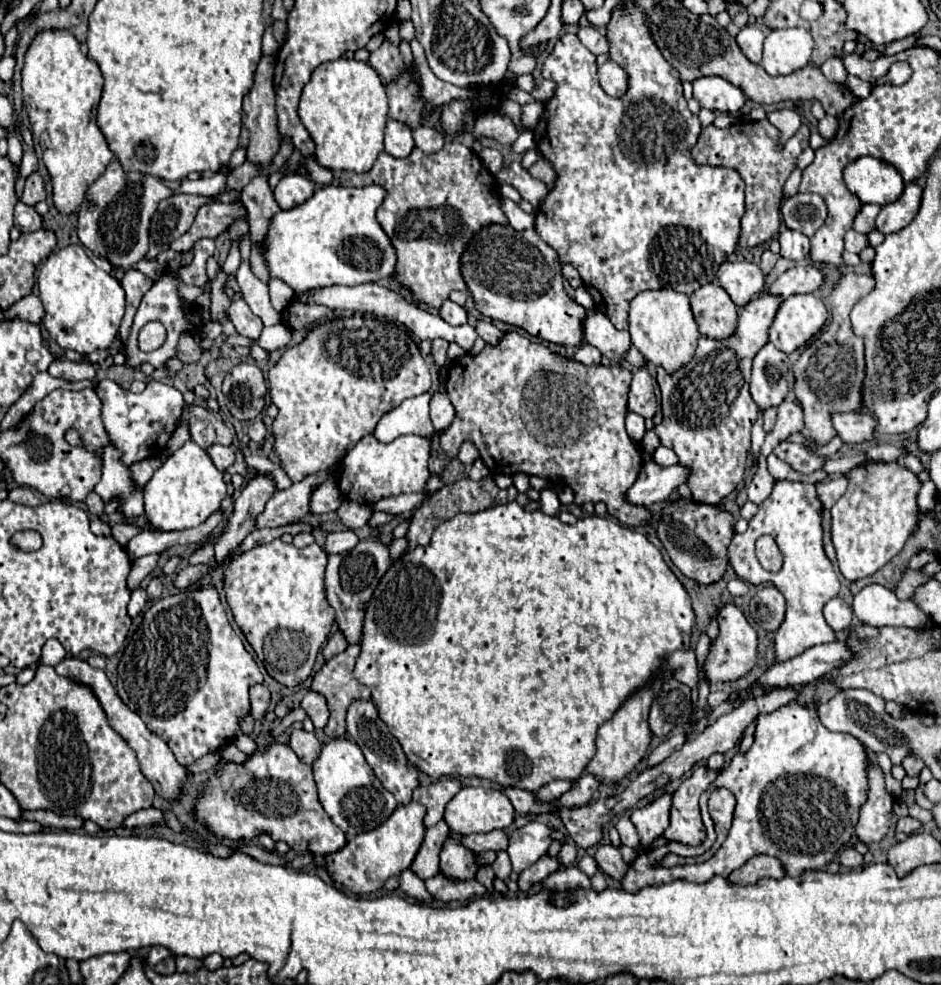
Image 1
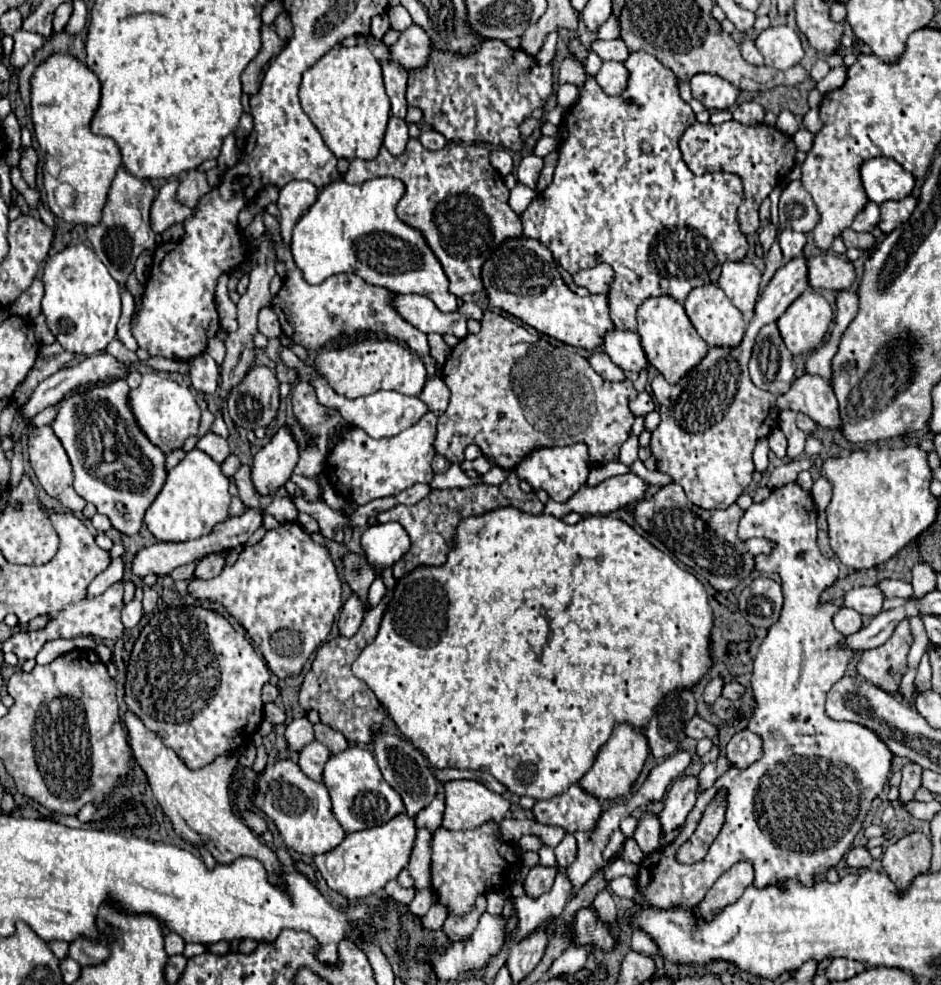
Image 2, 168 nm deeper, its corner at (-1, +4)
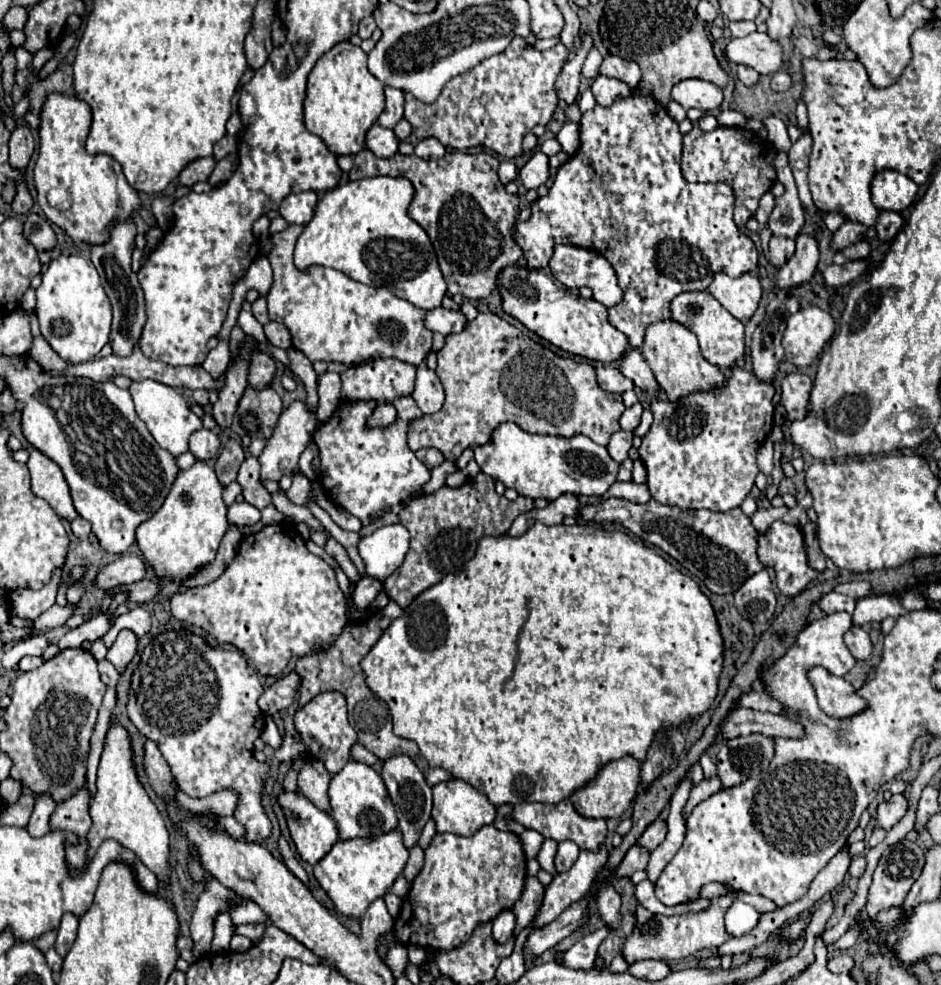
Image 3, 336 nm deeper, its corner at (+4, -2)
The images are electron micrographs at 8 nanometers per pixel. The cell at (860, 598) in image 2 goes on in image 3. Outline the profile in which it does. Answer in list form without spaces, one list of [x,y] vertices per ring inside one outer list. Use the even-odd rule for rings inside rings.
[[[827,593],[819,599],[819,607],[825,611],[825,613],[837,613],[837,611],[847,611],[849,615],[855,611],[855,605],[857,601],[853,597],[847,597],[847,595],[841,595],[841,593]]]

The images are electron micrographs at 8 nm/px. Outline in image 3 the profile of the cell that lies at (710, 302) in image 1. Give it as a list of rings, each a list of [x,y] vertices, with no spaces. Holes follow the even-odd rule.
[[[709,291],[677,295],[677,299],[673,299],[673,303],[671,303],[671,319],[675,319],[677,323],[681,323],[683,327],[687,327],[691,333],[697,335],[703,357],[709,363],[717,365],[719,369],[725,371],[725,369],[737,365],[739,359],[743,359],[743,355],[745,355],[743,323],[739,319],[735,319]]]

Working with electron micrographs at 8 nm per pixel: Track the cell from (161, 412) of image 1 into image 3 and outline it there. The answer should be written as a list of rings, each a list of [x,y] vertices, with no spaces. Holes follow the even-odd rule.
[[[145,379],[145,381],[135,381],[129,387],[131,397],[135,401],[135,411],[141,417],[141,421],[147,425],[149,433],[153,435],[153,439],[159,443],[161,449],[169,451],[173,457],[179,457],[181,453],[187,451],[187,441],[189,437],[203,429],[201,419],[191,411],[189,403],[185,401],[185,397],[181,393],[177,393],[173,387]]]

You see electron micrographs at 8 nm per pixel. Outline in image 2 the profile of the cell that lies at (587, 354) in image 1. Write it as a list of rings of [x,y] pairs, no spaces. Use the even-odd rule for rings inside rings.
[[[598,349],[598,351],[592,353],[590,365],[592,365],[594,371],[596,371],[602,379],[606,379],[606,381],[624,381],[624,379],[626,379],[624,371],[622,371],[618,365],[614,365],[614,363],[610,361],[610,357],[608,357],[602,349]]]

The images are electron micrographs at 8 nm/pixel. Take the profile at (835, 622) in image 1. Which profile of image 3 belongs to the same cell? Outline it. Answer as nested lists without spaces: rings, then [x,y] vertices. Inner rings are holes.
[[[853,625],[853,627],[845,633],[845,645],[847,645],[849,651],[853,653],[853,657],[859,659],[859,661],[861,661],[861,659],[867,659],[867,657],[871,655],[871,649],[873,649],[869,635],[867,635],[861,627],[857,627],[857,625]]]

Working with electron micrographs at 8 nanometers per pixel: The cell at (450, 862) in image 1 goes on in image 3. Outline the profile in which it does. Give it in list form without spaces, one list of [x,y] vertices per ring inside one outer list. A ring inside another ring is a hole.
[[[493,825],[481,827],[471,837],[459,837],[453,833],[437,833],[431,845],[425,849],[425,865],[411,883],[409,895],[403,899],[401,915],[395,919],[395,935],[403,945],[419,945],[425,949],[457,947],[461,945],[479,921],[495,919],[503,909],[513,907],[519,899],[525,883],[525,853],[521,841],[513,833],[497,831]]]

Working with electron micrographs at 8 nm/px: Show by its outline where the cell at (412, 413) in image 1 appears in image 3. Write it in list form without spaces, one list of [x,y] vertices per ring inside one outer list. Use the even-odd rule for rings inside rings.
[[[385,401],[385,403],[381,403],[381,405],[377,405],[373,409],[373,413],[367,419],[367,427],[387,429],[387,427],[391,427],[395,423],[395,419],[397,419],[397,409],[393,407],[393,403]]]

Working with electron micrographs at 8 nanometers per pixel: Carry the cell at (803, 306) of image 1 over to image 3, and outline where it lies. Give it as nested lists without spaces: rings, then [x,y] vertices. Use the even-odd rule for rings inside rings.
[[[815,305],[801,307],[787,319],[783,333],[785,359],[795,367],[811,365],[813,359],[823,351],[825,343],[833,337],[833,333],[835,321],[827,311]]]

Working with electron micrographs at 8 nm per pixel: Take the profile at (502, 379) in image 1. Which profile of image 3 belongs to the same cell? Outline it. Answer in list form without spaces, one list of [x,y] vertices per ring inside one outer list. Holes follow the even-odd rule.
[[[479,313],[477,319],[461,333],[445,337],[443,349],[437,351],[437,377],[445,387],[445,405],[439,413],[423,415],[409,427],[409,447],[413,451],[421,447],[437,447],[447,461],[455,461],[465,449],[475,449],[491,443],[493,431],[501,423],[515,423],[527,433],[575,437],[587,435],[595,443],[609,443],[609,437],[619,431],[619,417],[625,411],[623,399],[617,393],[599,389],[595,381],[595,369],[589,363],[577,363],[563,359],[529,337],[499,339],[499,319],[495,313]]]

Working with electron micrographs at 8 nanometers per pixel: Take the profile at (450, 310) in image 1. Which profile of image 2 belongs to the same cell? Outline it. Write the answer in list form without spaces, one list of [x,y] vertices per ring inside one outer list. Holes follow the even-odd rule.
[[[376,177],[368,179],[360,185],[350,185],[344,179],[338,179],[330,185],[326,185],[318,201],[308,209],[308,213],[296,223],[292,231],[292,255],[296,261],[296,267],[304,273],[304,279],[308,283],[322,283],[326,277],[334,273],[356,273],[370,285],[386,287],[394,293],[418,293],[436,303],[440,311],[456,311],[458,299],[448,291],[448,277],[436,259],[434,251],[426,245],[426,239],[418,229],[406,225],[396,215],[396,205],[402,199],[406,187],[400,179],[394,177]]]

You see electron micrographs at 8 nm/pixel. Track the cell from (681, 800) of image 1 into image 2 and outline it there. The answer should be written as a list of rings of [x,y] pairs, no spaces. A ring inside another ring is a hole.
[[[684,777],[672,783],[672,789],[666,793],[664,809],[658,815],[658,819],[662,821],[662,833],[670,833],[672,829],[686,821],[688,813],[696,803],[696,787],[696,777]]]

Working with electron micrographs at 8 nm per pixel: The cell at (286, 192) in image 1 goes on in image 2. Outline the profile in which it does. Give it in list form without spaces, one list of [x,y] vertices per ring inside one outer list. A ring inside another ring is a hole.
[[[290,181],[278,197],[278,209],[282,213],[280,217],[280,229],[282,229],[282,239],[290,241],[290,233],[294,227],[294,221],[314,205],[318,197],[318,189],[310,181]]]

